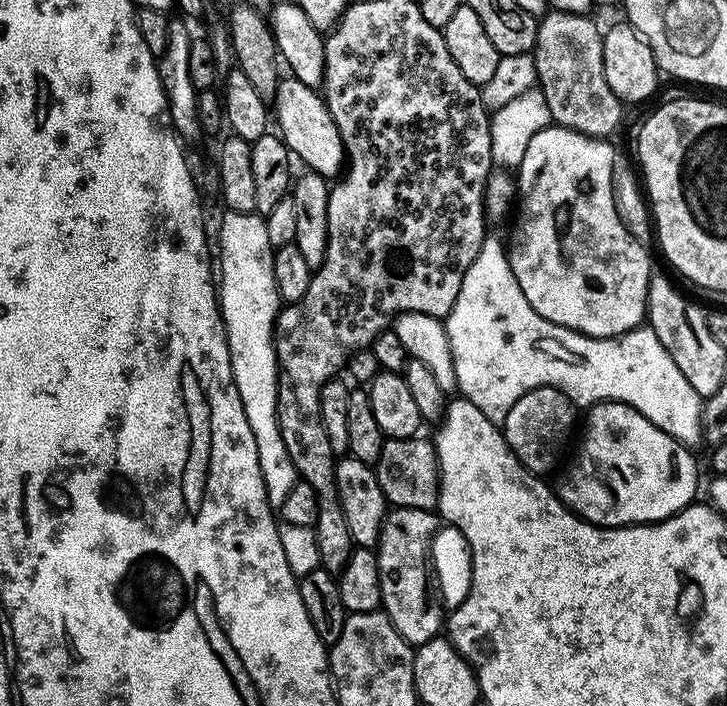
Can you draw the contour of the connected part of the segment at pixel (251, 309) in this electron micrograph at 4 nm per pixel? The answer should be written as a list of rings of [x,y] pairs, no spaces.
[[[225,211],[220,220],[220,264],[218,260],[218,299],[220,317],[224,320],[224,333],[230,350],[230,366],[234,382],[238,386],[238,398],[242,398],[242,410],[246,410],[246,422],[254,430],[254,446],[258,446],[258,466],[262,470],[262,482],[266,486],[268,503],[280,509],[286,502],[286,494],[294,490],[297,482],[296,467],[282,442],[282,434],[276,417],[276,316],[282,301],[274,282],[274,249],[270,234],[266,234],[266,219],[256,212]]]

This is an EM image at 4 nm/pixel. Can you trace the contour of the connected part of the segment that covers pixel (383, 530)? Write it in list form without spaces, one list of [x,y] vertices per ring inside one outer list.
[[[393,507],[380,527],[375,549],[380,571],[380,603],[394,630],[402,634],[407,644],[419,646],[441,635],[446,616],[430,579],[432,540],[438,529],[438,516],[427,508]]]

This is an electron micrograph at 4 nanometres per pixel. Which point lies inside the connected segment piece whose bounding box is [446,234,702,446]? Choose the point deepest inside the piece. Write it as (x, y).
(502, 348)

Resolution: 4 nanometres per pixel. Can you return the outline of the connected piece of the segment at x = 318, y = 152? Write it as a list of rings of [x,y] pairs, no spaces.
[[[291,78],[281,79],[274,99],[274,124],[289,153],[299,163],[301,160],[307,171],[317,172],[325,178],[341,175],[346,164],[344,143],[338,134],[338,126],[334,126],[334,118],[324,102],[323,95],[317,89],[302,86],[302,82]]]

